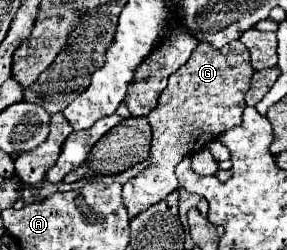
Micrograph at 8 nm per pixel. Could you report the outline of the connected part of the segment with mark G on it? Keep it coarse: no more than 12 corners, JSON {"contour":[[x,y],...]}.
{"contour":[[200,42],[168,78],[130,218],[178,188],[178,162],[242,122],[246,46]]}

